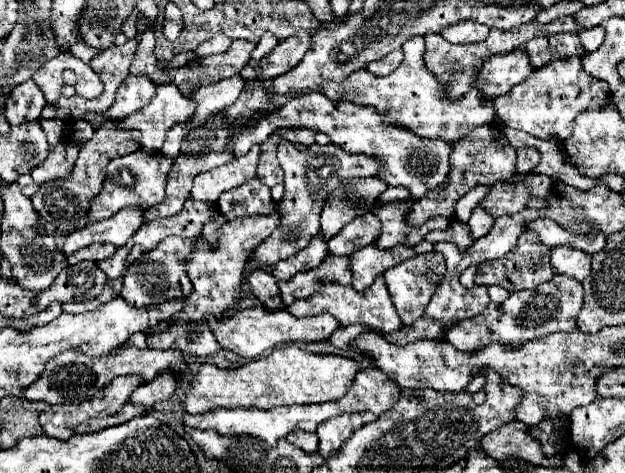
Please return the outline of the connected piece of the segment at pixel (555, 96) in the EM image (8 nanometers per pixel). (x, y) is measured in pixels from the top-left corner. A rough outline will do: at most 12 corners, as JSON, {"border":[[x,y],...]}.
{"border":[[579,57],[547,63],[497,117],[543,141],[571,137],[579,113],[607,101]]}

